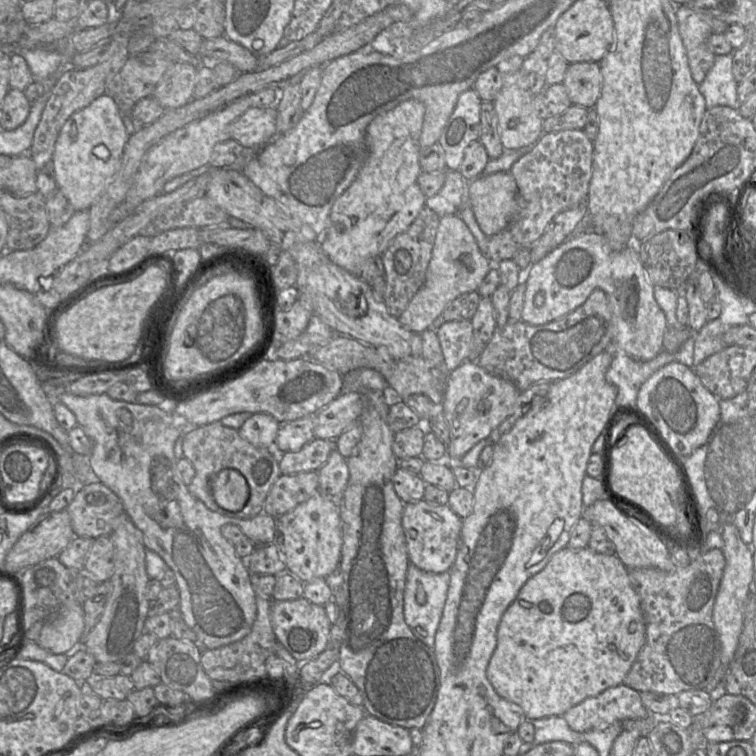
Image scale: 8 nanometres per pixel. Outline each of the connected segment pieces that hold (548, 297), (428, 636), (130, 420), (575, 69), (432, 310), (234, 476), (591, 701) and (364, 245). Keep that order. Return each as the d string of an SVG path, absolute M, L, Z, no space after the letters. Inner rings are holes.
M592 230L575 233L524 272L527 272L527 282L521 315L523 322L539 326L557 320L584 304L595 289L601 289L607 296L612 314L613 342L610 350L622 350L637 361L652 360L663 350L668 324L635 246L616 252L601 234ZM538 292L545 295L542 306L535 304Z
M411 562L408 565L404 589L404 618L415 636L427 646L434 648L435 635L442 617L450 583L449 571L426 572Z
M64 393L62 394L59 399L56 399L54 401L60 401L61 403L63 403L67 408L69 408L75 415L76 419L77 419L77 424L83 429L83 431L85 432L85 434L90 438L90 440L92 441L92 451L90 453L90 455L87 457L88 463L91 467L91 470L95 476L95 478L102 482L104 485L106 485L107 487L109 487L122 501L125 512L127 513L127 515L130 517L130 519L132 520L132 522L134 523L134 525L136 526L137 529L139 529L139 531L142 533L143 536L143 542L144 545L146 547L146 549L152 550L154 552L156 552L163 560L164 562L167 564L167 566L174 572L174 575L176 577L176 586L179 589L180 592L180 602L179 602L179 606L178 609L180 610L183 619L185 621L185 623L195 632L196 636L197 636L197 643L200 645L200 647L202 649L216 649L219 648L221 646L225 646L228 645L230 643L236 642L241 640L242 638L244 638L246 635L248 635L252 629L252 626L254 624L254 621L256 619L256 615L257 615L257 605L256 605L256 594L252 585L252 574L249 572L245 560L241 559L235 551L235 545L233 545L231 542L229 542L221 533L221 527L226 525L226 524L234 524L238 527L240 527L240 529L242 530L242 532L245 534L245 536L255 545L255 547L257 545L268 545L268 544L272 544L274 541L274 537L275 537L275 518L273 518L270 515L265 514L264 512L261 514L258 514L256 516L254 516L253 518L250 519L238 519L238 518L234 518L234 517L227 517L224 515L221 515L220 513L217 512L213 512L211 510L209 510L203 502L201 502L199 499L197 499L196 497L194 497L189 489L188 486L182 481L181 477L179 476L178 470L177 470L177 459L174 456L174 445L176 440L179 437L183 437L185 435L185 433L187 433L188 431L191 431L192 429L195 429L196 427L199 426L191 426L185 419L179 419L172 411L163 411L161 410L158 406L151 406L151 405L145 405L145 404L138 404L138 403L128 403L128 402L124 402L124 401L119 401L119 400L114 400L112 398L110 398L107 393L103 393L103 394L95 394L95 395L88 395L88 396L77 396L77 395L73 395L70 393Z
M596 62L569 64L562 83L567 88L573 105L593 109L603 86L600 64Z
M459 214L441 216L425 282L398 318L399 323L415 334L425 331L458 296L477 291L492 265Z
M235 469L221 470L211 482L212 495L218 506L230 511L240 511L249 499L245 477Z
M620 684L586 698L562 716L570 729L582 733L606 729L616 722L643 719L648 713L639 692Z
M408 99L393 109L386 111L382 114L376 116L367 126L365 141L368 149L368 155L360 168L355 180L351 183L351 185L335 200L334 204L332 205L330 211L330 221L329 226L323 236L320 238L320 247L323 252L327 255L327 257L339 267L345 269L346 271L354 274L355 276L359 277L360 271L362 269L363 263L368 260L369 258L380 256L389 246L391 241L397 236L398 234L406 231L411 223L416 219L420 210L425 205L426 196L420 190L417 178L421 173L422 169L419 163L419 154L421 150L421 146L419 144L419 137L422 130L422 124L424 119L425 107L424 104L418 100Z

